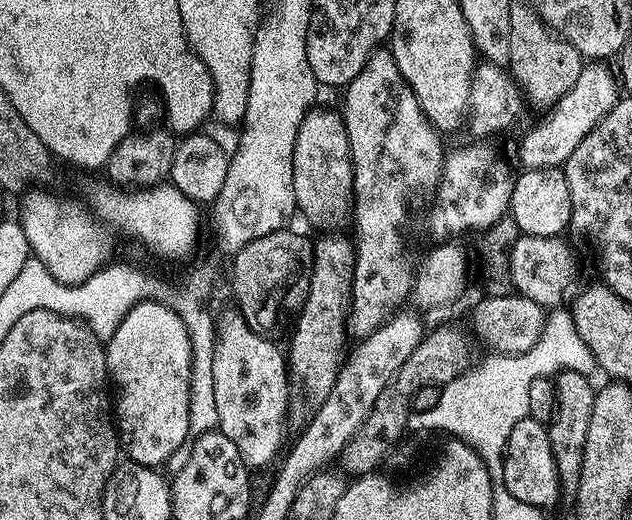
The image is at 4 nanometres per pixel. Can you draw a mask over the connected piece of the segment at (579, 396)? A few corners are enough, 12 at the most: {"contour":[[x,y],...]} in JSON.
{"contour":[[555,374],[547,425],[562,496],[574,499],[596,386]]}

